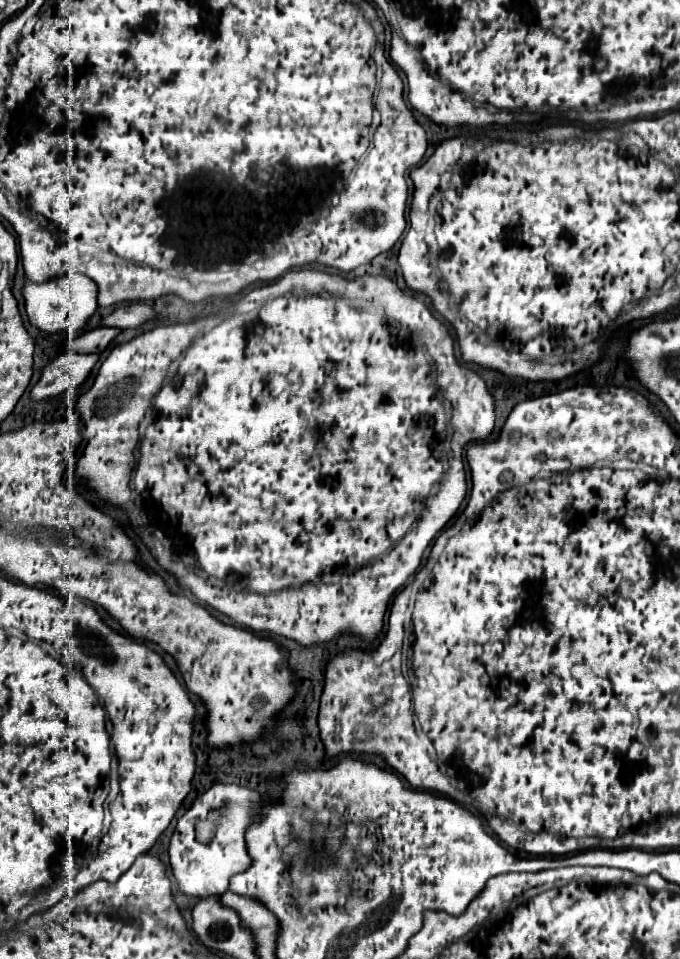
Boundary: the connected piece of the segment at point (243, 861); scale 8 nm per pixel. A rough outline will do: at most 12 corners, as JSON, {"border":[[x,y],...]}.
{"border":[[214,784],[180,818],[170,866],[182,892],[222,894],[252,858],[260,794]]}

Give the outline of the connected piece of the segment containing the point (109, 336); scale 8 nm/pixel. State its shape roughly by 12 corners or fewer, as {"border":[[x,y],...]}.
{"border":[[120,328],[80,334],[70,348],[80,354],[104,352]]}

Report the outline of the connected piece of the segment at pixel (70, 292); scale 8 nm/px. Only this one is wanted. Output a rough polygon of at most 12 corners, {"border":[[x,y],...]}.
{"border":[[80,274],[26,282],[30,324],[76,334],[98,310]]}

